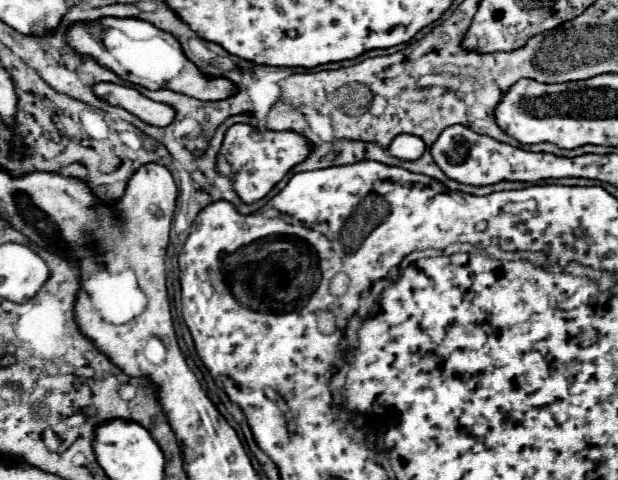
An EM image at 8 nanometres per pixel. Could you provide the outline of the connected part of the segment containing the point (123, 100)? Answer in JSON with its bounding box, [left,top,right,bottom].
[93,83,175,127]

